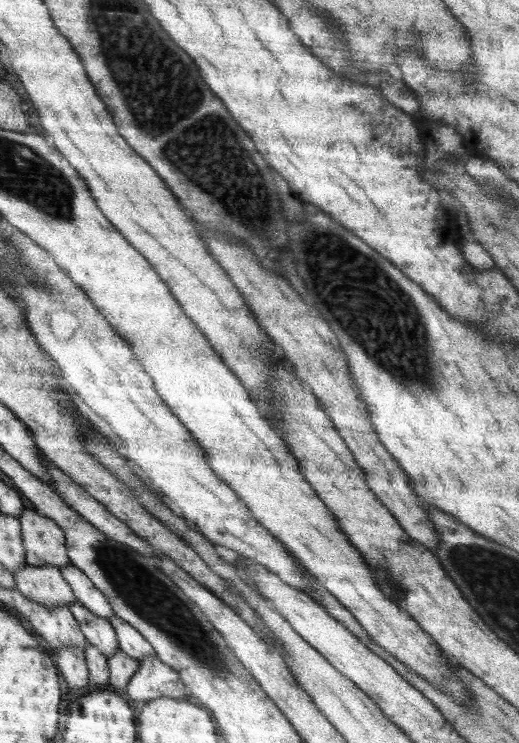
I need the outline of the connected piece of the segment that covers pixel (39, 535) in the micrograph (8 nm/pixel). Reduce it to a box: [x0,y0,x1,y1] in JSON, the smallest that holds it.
[19,508,71,570]

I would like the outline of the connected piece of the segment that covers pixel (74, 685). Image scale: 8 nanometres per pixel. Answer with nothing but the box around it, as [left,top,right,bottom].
[56,648,89,690]

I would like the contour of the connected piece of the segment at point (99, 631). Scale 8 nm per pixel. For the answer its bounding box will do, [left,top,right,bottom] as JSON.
[68,600,118,658]

